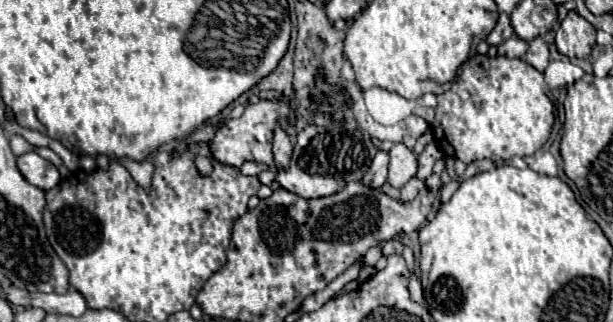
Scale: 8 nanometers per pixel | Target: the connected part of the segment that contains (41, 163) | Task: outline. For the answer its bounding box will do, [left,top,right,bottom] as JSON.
[18,152,60,190]

